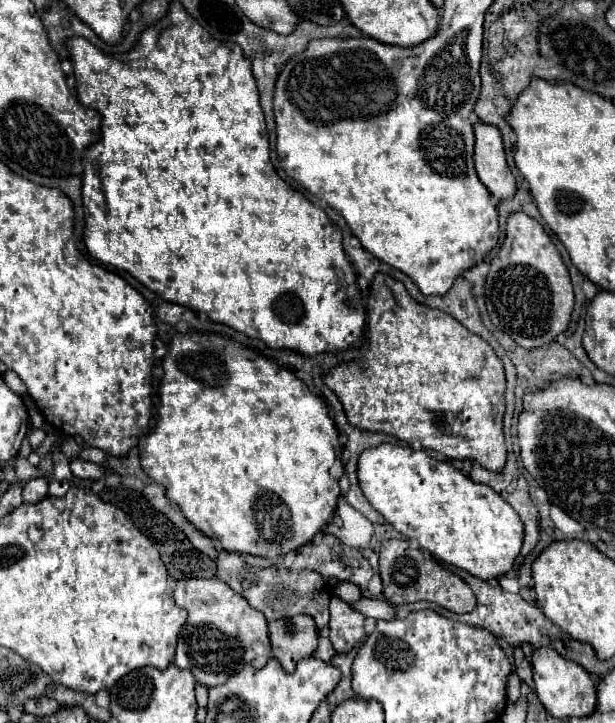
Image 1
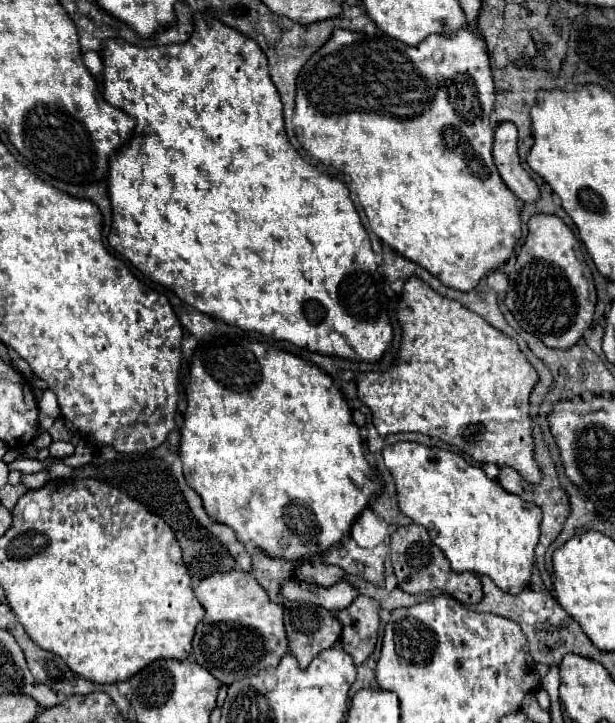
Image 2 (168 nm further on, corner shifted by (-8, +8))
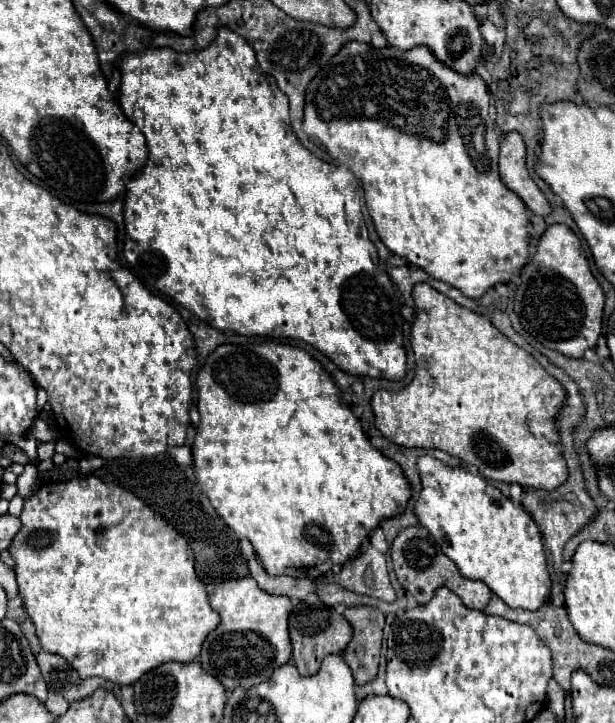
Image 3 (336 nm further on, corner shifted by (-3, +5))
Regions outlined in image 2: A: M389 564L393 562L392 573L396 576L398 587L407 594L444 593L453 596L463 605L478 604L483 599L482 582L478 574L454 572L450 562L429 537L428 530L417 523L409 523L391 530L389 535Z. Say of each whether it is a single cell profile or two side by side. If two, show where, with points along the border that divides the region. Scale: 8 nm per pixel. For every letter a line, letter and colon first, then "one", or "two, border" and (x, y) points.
A: one

